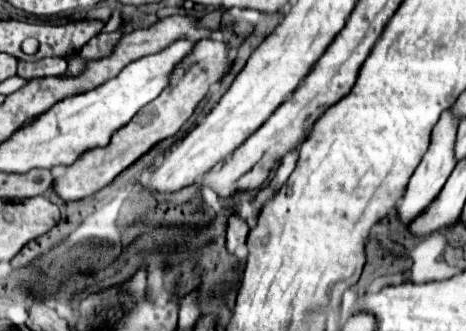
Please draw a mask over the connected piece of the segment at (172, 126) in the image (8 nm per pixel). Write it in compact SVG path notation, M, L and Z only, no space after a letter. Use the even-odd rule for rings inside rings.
M200 40L196 42L194 52L176 66L170 86L150 104L146 104L124 128L120 128L108 146L88 150L76 164L66 168L66 174L54 180L56 192L64 200L82 200L86 196L92 196L106 184L110 184L122 170L126 170L130 164L134 164L142 154L146 154L156 142L174 136L182 124L192 116L196 104L202 102L202 98L208 94L208 88L216 84L232 66L228 58L228 48L224 42L218 40Z

